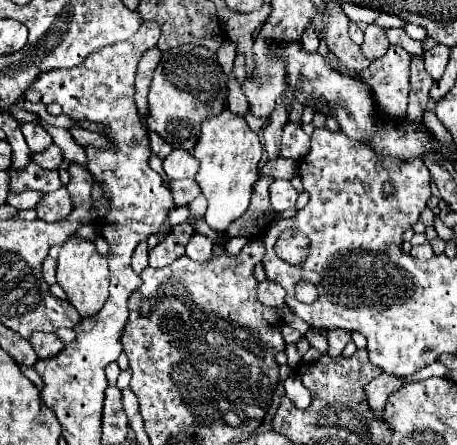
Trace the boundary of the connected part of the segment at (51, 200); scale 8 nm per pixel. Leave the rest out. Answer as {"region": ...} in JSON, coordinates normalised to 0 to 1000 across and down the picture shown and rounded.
{"region":[[[136,418],[136,422],[101,436],[96,454],[88,454],[88,463],[79,467],[79,476],[101,499],[140,494],[158,476],[158,445],[153,445],[149,427]]]}

